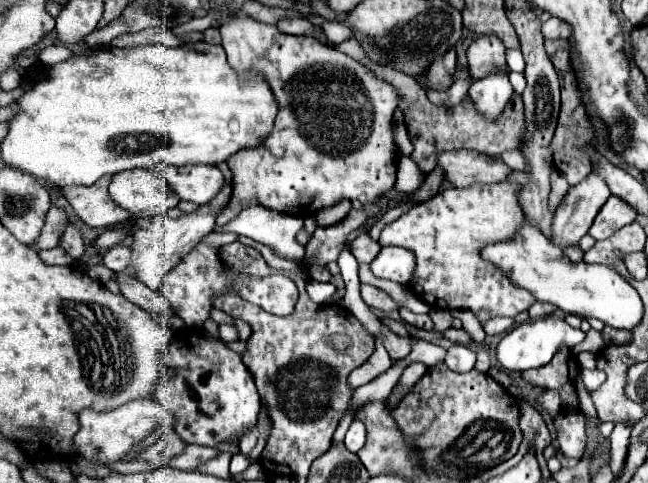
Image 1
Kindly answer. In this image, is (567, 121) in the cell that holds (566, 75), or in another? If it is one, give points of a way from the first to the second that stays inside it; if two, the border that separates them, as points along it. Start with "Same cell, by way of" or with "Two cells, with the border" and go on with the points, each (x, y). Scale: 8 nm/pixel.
Same cell, by way of (570, 98)

